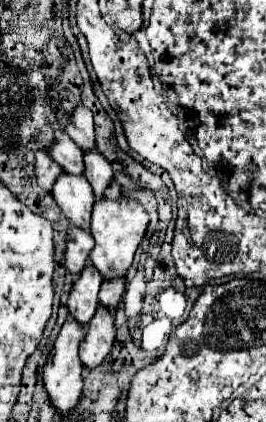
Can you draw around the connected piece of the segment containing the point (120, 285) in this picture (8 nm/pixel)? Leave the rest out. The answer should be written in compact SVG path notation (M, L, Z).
M116 277L116 279L106 279L100 287L100 303L114 311L124 295L126 289L126 277Z

